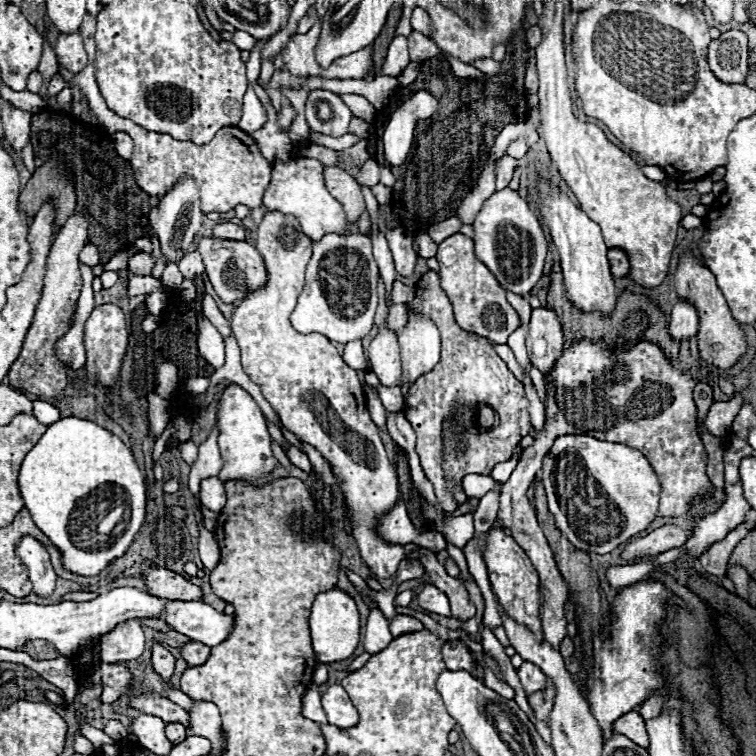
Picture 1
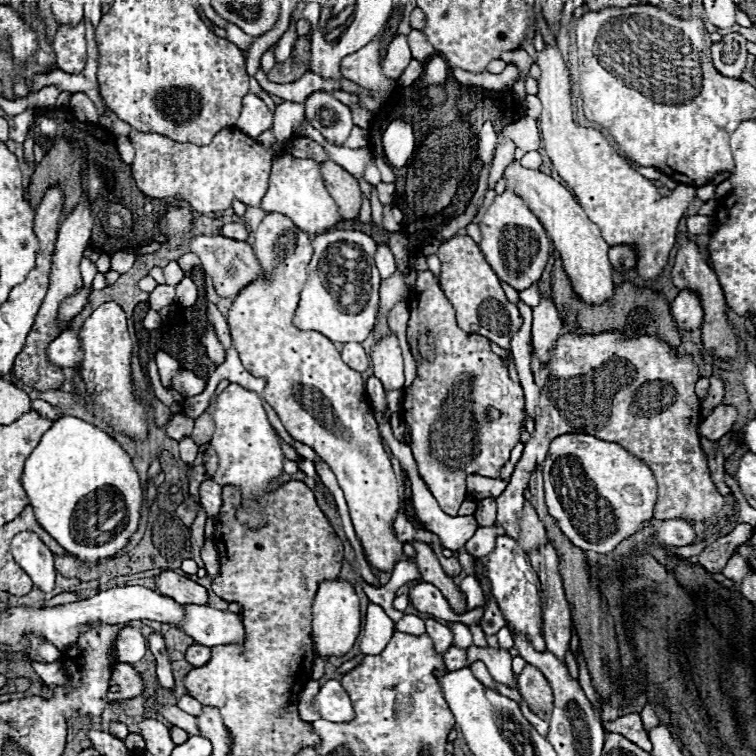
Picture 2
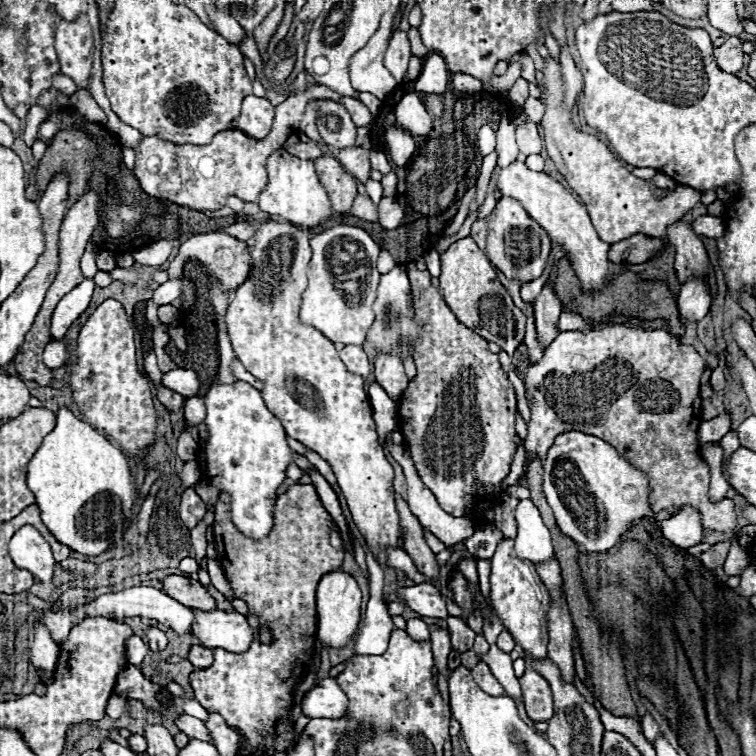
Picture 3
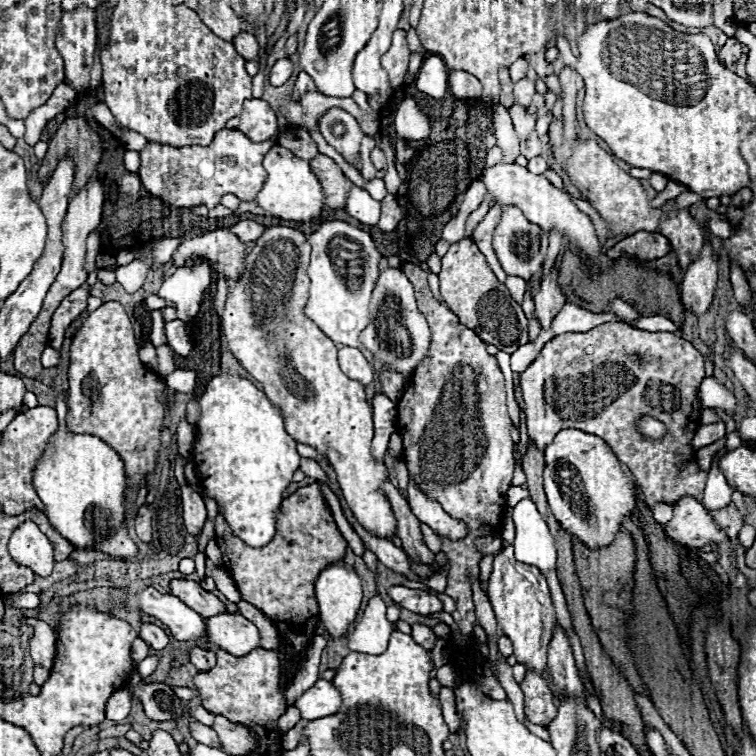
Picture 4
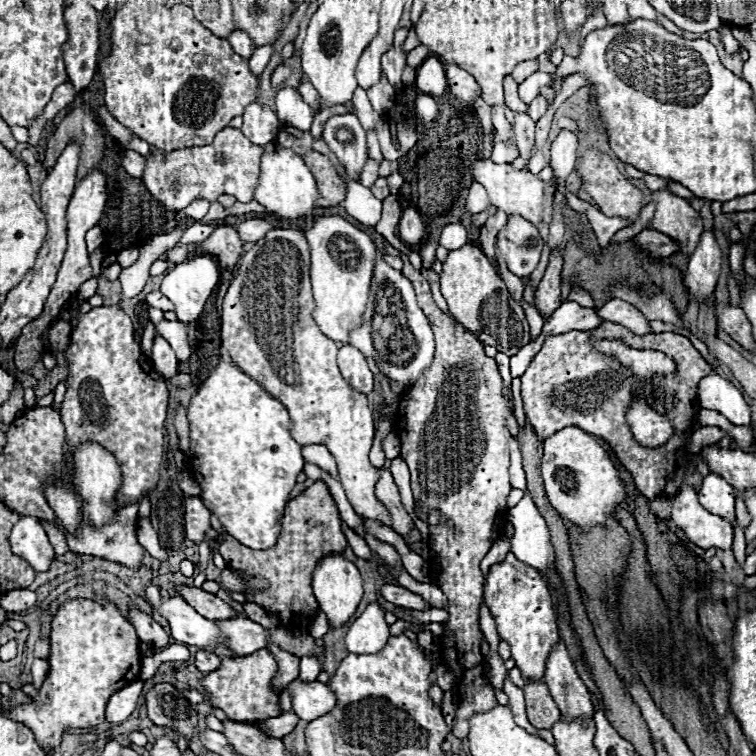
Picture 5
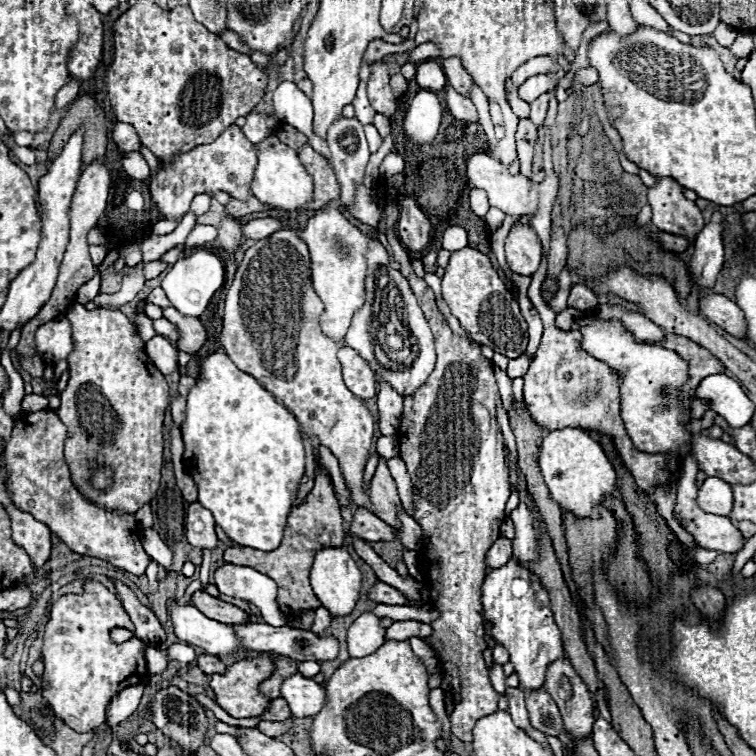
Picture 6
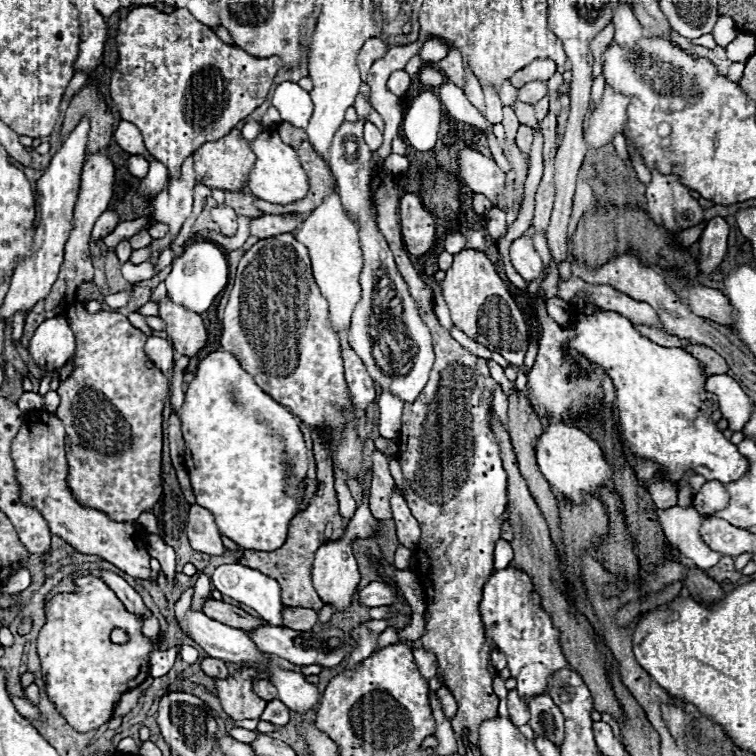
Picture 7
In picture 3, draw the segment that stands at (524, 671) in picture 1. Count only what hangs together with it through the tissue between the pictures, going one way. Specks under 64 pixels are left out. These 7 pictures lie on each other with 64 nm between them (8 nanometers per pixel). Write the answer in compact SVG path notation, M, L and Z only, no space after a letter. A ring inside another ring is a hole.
M528 666L524 676L520 678L520 686L522 686L524 706L528 716L534 722L550 720L554 716L554 706L552 706L552 692L548 682Z

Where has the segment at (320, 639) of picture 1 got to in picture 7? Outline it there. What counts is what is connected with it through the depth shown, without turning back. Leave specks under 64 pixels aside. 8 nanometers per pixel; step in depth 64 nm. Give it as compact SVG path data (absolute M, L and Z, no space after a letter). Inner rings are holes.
M342 536L340 540L326 542L318 548L312 568L312 582L324 604L334 606L336 610L350 606L354 590L360 582L350 538Z

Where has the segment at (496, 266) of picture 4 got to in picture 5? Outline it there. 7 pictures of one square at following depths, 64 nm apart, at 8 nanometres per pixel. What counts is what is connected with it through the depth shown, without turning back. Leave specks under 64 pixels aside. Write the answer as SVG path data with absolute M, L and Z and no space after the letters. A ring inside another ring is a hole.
M502 210L496 212L496 216L490 216L486 220L486 224L482 226L480 230L480 244L482 244L482 250L484 254L492 260L492 264L496 264L496 258L494 258L494 240L496 240L496 234L500 232L500 228L506 224L506 214L502 214Z

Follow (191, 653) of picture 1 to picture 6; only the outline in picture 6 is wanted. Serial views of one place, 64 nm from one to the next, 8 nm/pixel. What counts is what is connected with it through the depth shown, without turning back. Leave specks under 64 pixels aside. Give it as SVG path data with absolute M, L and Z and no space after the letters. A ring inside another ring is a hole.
M202 654L202 656L198 656L198 668L204 672L204 674L208 674L208 676L212 676L212 674L224 674L226 672L226 666L218 660L218 658L214 658L214 656L210 656L210 654Z

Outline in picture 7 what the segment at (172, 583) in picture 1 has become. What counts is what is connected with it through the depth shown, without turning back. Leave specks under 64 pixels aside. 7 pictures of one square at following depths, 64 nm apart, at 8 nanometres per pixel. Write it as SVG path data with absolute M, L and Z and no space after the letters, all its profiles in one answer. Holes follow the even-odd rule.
M206 600L204 614L208 618L214 618L214 620L226 624L226 626L234 626L234 628L244 630L244 632L254 632L254 630L258 630L266 624L262 618L254 618L254 616L246 614L244 610L240 610L240 608L218 602L218 600Z

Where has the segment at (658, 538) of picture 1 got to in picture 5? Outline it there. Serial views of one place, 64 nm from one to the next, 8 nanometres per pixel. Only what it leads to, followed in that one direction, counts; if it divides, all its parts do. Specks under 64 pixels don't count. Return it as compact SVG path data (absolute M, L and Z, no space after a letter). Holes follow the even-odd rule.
M688 484L682 486L682 490L672 500L672 520L678 528L686 532L690 542L694 542L700 548L718 548L718 550L730 550L734 540L734 526L704 510L696 500L696 490Z

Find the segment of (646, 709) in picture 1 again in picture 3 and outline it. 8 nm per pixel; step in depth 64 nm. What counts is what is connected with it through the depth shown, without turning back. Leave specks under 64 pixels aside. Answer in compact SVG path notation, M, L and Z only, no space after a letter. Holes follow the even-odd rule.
M648 714L642 718L642 732L644 732L646 740L654 746L654 742L656 742L658 736L660 736L660 730L658 730L658 724L656 724Z

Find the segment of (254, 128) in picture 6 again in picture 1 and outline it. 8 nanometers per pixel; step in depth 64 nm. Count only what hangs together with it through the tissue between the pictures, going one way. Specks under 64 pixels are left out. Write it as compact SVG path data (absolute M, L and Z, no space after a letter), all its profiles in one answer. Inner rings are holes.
M252 86L248 88L248 92L244 94L244 110L242 110L242 118L238 122L238 128L246 134L254 134L256 130L260 130L264 124L268 122L266 118L266 110L262 106L262 102L258 100L258 96L254 94Z

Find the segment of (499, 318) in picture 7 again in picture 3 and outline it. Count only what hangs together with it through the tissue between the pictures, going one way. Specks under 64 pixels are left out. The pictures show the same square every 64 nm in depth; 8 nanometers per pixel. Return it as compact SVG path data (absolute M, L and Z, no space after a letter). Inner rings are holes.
M466 236L456 240L442 258L442 274L440 274L440 294L456 314L456 318L476 334L484 336L488 342L498 344L504 352L514 352L524 342L526 316L520 308L514 306L510 294L500 284L488 256L476 246L476 242Z

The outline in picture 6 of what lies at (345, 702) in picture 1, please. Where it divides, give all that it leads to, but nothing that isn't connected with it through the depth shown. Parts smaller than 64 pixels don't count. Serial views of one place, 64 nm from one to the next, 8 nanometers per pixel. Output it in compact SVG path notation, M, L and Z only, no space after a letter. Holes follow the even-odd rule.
M298 672L284 678L280 686L280 696L288 702L292 714L298 718L316 716L326 702L326 690Z

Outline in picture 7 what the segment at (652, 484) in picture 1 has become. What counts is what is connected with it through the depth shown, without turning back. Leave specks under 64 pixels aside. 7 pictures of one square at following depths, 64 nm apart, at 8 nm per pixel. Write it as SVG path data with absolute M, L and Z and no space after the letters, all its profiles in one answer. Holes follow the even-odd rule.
M548 422L546 432L538 438L536 444L536 458L550 486L562 496L568 496L574 504L582 502L584 494L596 494L600 486L610 484L612 470L604 460L600 446L576 426L568 426L564 422Z

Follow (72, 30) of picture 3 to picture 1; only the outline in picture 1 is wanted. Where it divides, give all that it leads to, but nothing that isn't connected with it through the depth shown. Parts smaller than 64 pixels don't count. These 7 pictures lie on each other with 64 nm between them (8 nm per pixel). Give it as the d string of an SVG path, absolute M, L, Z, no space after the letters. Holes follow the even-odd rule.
M76 30L74 34L60 32L60 36L54 44L54 50L58 54L60 66L70 70L72 74L78 74L86 66L86 50L84 50L80 30Z

